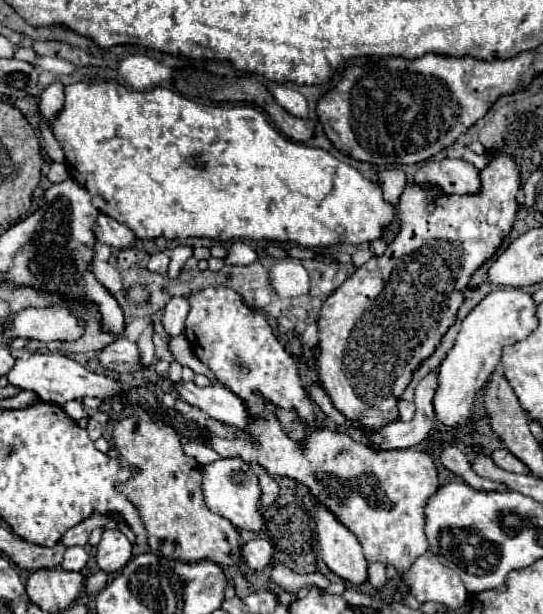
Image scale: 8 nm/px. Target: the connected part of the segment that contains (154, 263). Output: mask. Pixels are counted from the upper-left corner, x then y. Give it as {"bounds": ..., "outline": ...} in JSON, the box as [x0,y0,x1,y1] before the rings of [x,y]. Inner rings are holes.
{"bounds":[148,253,170,273],"outline":[[[154,253],[148,261],[148,269],[154,271],[154,273],[166,273],[168,271],[168,263],[170,263],[170,257],[168,253]]]}

